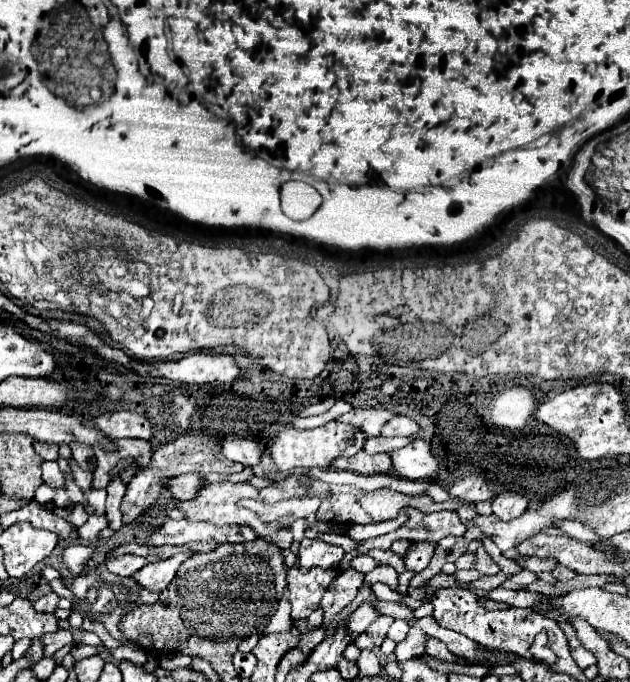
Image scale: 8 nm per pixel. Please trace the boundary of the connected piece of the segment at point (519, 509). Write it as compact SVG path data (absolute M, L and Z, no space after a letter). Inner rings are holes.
M504 492L494 498L492 510L500 520L514 520L528 508L528 498L516 492Z

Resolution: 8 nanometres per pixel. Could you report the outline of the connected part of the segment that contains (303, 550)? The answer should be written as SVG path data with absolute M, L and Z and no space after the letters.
M308 538L300 542L300 572L308 572L312 566L338 568L342 558L344 550L338 546L330 546L320 540L308 540Z

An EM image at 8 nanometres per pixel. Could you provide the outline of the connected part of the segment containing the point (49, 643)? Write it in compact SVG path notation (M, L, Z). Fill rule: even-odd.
M58 630L54 634L46 634L42 640L42 646L44 646L44 656L52 656L56 650L60 650L62 646L66 644L72 644L72 632L68 630Z

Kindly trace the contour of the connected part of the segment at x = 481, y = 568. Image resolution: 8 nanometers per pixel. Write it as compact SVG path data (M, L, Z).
M482 546L476 550L476 562L474 562L474 568L476 568L480 574L498 574L498 572L500 572L500 566L484 552Z

